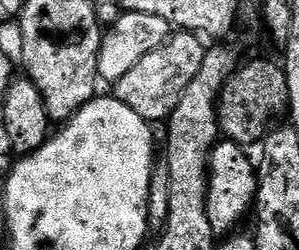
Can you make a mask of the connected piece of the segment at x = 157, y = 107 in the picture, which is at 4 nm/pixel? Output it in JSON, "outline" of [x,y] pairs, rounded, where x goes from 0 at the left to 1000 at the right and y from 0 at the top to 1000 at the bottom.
{"outline":[[[585,132],[555,172],[542,172],[512,212],[472,228],[405,324],[378,340],[381,392],[401,396],[458,468],[508,500],[542,496],[572,472],[579,436],[605,408],[619,356],[632,356],[645,308],[672,292],[672,244],[686,244],[692,188],[682,160],[652,132]]]}

